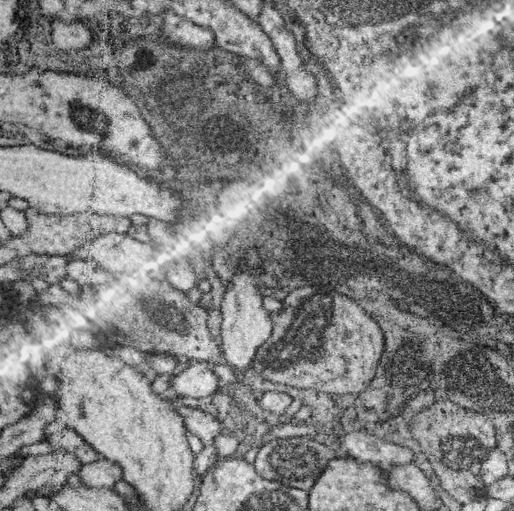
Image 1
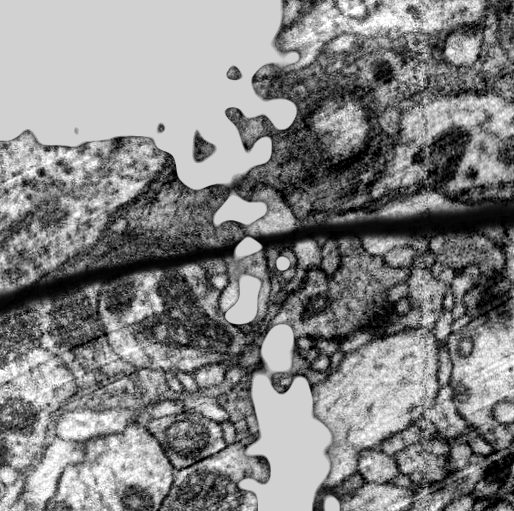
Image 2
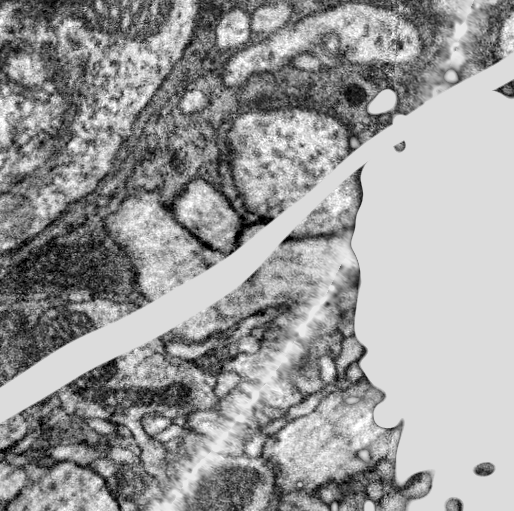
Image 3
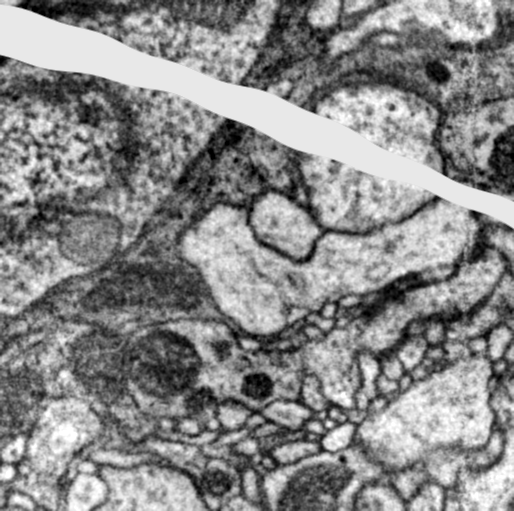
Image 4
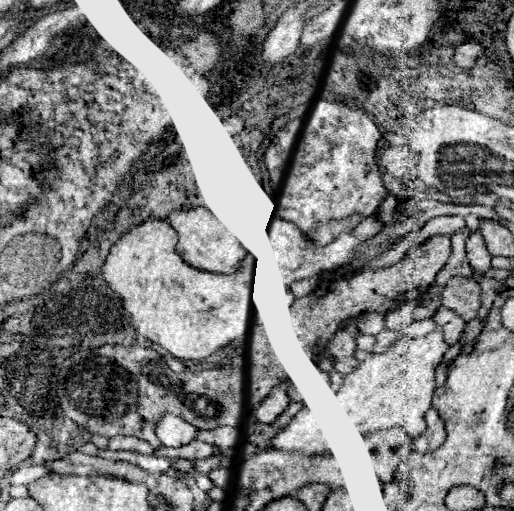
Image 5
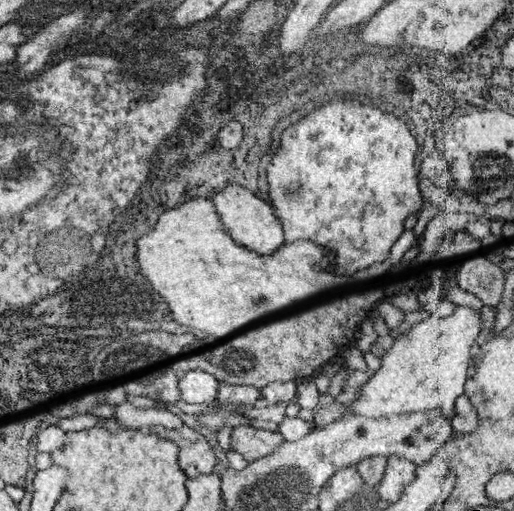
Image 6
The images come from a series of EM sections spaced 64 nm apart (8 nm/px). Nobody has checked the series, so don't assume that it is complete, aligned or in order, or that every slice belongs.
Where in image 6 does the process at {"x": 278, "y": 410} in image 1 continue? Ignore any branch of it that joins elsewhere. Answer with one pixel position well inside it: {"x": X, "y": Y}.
{"x": 198, "y": 387}

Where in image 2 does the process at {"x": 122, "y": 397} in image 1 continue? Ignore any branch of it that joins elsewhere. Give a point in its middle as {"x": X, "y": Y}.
{"x": 382, "y": 389}

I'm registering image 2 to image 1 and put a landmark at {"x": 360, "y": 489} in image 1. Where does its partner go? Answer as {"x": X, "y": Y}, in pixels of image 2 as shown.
{"x": 123, "y": 464}

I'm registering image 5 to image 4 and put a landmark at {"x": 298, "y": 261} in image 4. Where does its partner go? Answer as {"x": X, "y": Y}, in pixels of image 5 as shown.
{"x": 233, "y": 281}

